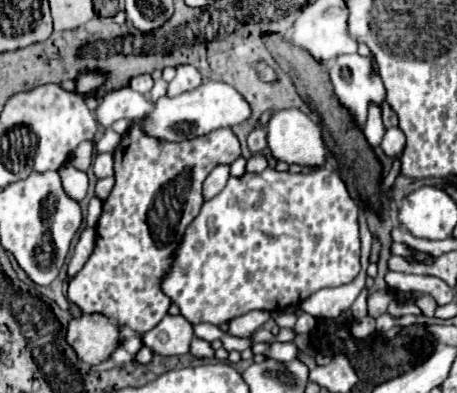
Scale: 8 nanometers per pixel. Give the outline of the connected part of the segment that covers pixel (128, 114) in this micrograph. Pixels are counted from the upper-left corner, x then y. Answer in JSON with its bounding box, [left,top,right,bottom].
[94,79,168,129]

